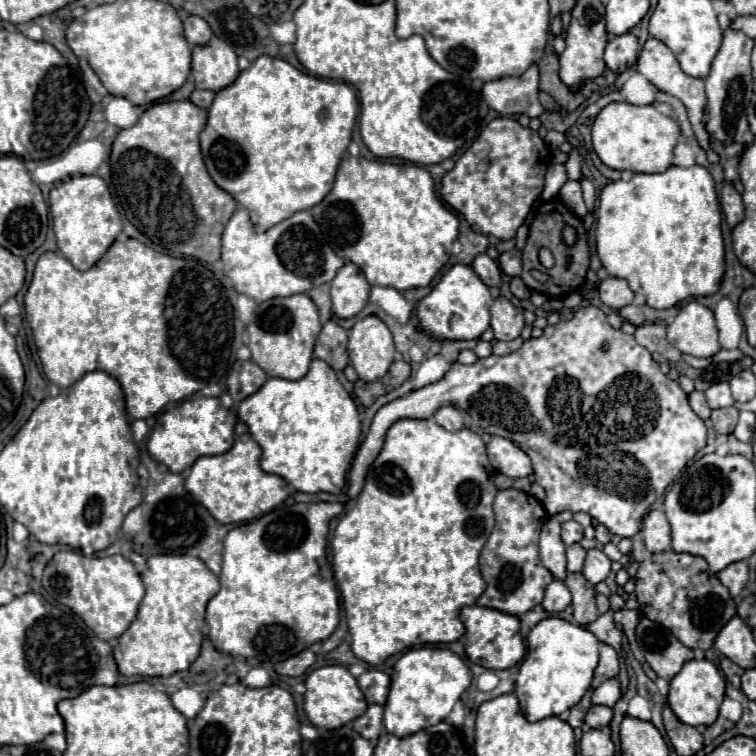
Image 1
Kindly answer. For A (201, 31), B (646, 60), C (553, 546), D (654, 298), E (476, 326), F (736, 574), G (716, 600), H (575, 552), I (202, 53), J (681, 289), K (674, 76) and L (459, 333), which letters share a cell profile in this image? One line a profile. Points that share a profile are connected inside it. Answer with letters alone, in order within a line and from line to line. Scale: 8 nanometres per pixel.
A
B K
C
D J
E L
F
G
H
I

